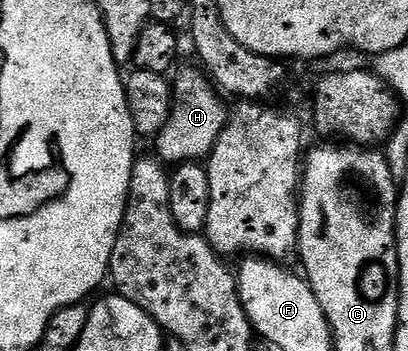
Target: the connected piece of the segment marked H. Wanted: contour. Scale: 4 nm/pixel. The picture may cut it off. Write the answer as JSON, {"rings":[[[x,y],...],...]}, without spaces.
{"rings":[[[199,68],[196,69],[184,69],[180,74],[175,74],[172,114],[160,134],[154,138],[155,152],[161,162],[196,163],[207,158],[218,135],[228,124],[230,109],[216,98],[217,90],[213,82]]]}

